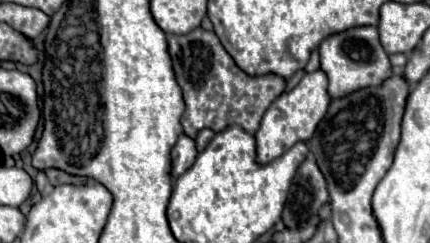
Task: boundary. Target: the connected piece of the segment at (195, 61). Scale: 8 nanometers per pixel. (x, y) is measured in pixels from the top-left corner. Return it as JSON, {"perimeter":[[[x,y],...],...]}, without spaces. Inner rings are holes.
{"perimeter":[[[197,28],[185,36],[167,34],[167,42],[175,80],[185,100],[185,114],[181,118],[183,132],[189,138],[195,138],[203,128],[223,132],[229,126],[239,126],[247,134],[255,134],[259,130],[265,110],[283,92],[285,78],[275,74],[257,78],[247,76],[225,52],[215,32],[207,32],[203,28]]]}

